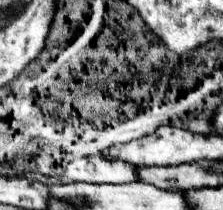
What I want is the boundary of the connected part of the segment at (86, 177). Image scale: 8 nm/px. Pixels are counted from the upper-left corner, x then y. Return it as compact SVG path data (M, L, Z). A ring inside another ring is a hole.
M102 154L86 156L72 160L62 174L62 182L92 182L92 184L122 184L122 182L134 182L138 180L138 168L134 164L122 162L122 160L108 160Z

